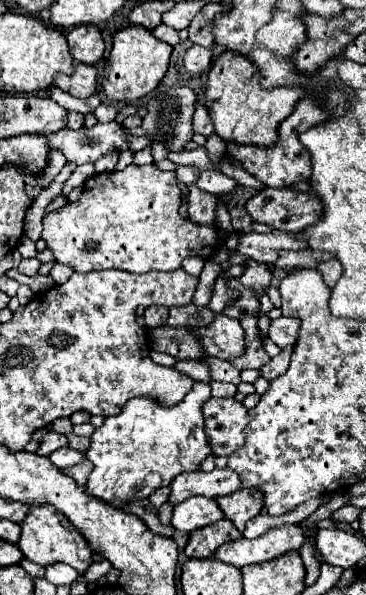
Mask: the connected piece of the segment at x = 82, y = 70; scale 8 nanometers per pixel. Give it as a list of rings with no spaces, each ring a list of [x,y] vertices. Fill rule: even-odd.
[[[75,64],[75,72],[71,76],[55,76],[55,86],[75,98],[89,98],[97,92],[97,70],[89,64]]]

